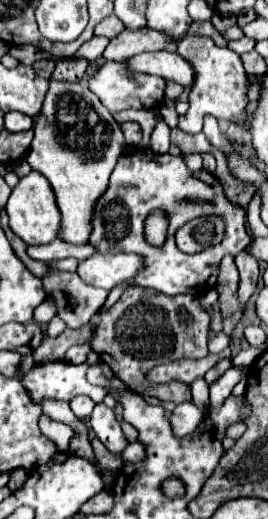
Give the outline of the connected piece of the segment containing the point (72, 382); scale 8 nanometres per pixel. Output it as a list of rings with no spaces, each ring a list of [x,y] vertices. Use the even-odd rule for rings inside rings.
[[[67,361],[39,363],[23,377],[23,387],[27,389],[31,401],[37,405],[45,401],[45,395],[47,399],[59,401],[71,401],[77,395],[87,395],[95,403],[101,403],[107,391],[87,381],[85,373],[89,367],[89,363],[73,365]]]

